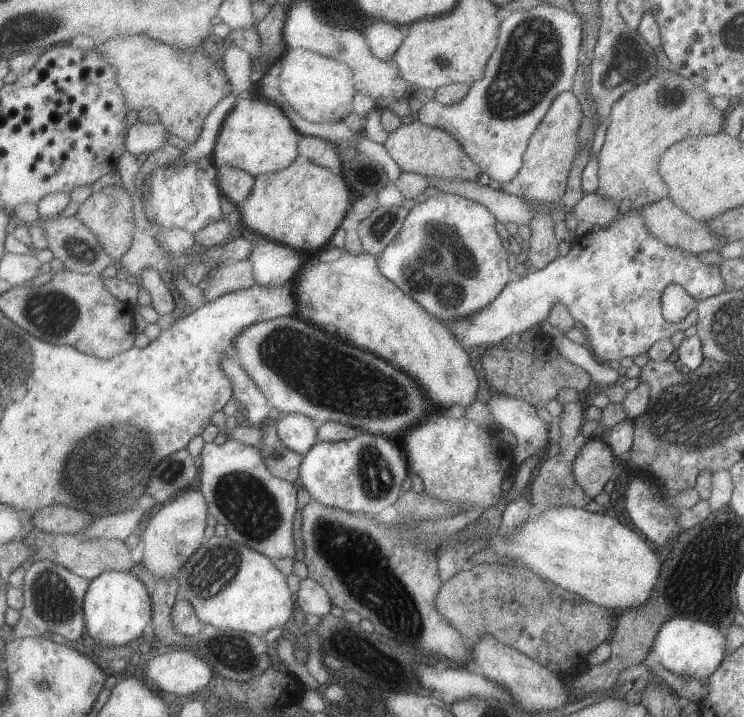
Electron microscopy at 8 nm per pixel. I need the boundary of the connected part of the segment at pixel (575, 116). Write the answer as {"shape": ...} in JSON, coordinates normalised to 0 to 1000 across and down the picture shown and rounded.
{"shape":[[[769,127],[754,128],[715,187],[698,243],[687,252],[672,257],[672,265],[710,280],[734,280],[737,285],[750,285],[755,280],[763,243],[776,215],[776,184],[782,166],[782,152],[776,134]]]}

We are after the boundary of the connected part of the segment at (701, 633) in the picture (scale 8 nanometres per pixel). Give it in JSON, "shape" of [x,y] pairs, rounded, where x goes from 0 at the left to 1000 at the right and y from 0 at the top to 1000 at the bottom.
{"shape":[[[899,865],[883,881],[878,904],[884,914],[884,923],[899,936],[914,943],[945,951],[968,929],[977,911],[976,880],[962,870],[938,868],[938,865]]]}

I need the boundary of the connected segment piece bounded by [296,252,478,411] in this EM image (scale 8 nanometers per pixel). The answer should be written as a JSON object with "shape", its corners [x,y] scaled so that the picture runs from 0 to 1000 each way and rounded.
{"shape":[[[462,351],[462,354],[449,365],[437,367],[430,363],[426,365],[414,365],[402,385],[403,391],[398,391],[398,396],[401,396],[399,413],[402,416],[401,438],[405,444],[411,445],[414,449],[419,449],[419,452],[427,452],[427,455],[433,455],[433,457],[441,457],[441,463],[446,463],[446,466],[449,466],[449,460],[454,460],[454,466],[457,466],[460,471],[468,471],[468,474],[476,477],[478,483],[481,483],[481,477],[484,477],[487,485],[492,485],[492,488],[497,488],[497,491],[503,491],[503,494],[519,499],[522,505],[532,509],[532,513],[547,519],[555,529],[559,529],[569,541],[571,550],[587,568],[595,563],[602,563],[602,566],[617,563],[622,565],[630,573],[638,563],[641,559],[640,552],[642,552],[642,524],[640,524],[640,519],[637,519],[637,513],[634,513],[634,508],[632,508],[632,499],[629,499],[629,494],[626,494],[626,488],[624,488],[624,478],[614,471],[606,462],[606,457],[602,457],[602,453],[594,448],[593,444],[583,441],[569,424],[565,424],[563,420],[554,416],[547,407],[543,407],[539,399],[535,399],[535,396],[524,391],[513,379],[509,358],[495,351],[483,356]]]}

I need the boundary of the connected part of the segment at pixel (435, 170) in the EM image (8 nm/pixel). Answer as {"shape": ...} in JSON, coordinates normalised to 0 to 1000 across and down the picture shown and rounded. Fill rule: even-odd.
{"shape":[[[565,165],[542,173],[526,185],[517,201],[523,215],[540,234],[542,241],[565,241],[589,250],[621,250],[644,254],[648,236],[624,212],[624,202],[601,181],[570,173]]]}

